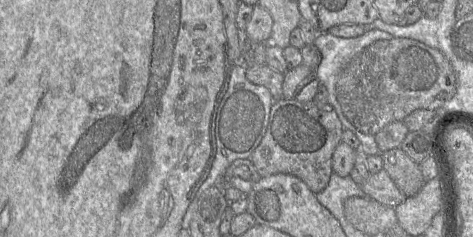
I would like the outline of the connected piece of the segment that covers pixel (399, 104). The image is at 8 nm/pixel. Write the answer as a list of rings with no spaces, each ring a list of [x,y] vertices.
[[[393,37],[377,40],[354,56],[339,73],[335,91],[348,121],[362,133],[374,136],[387,124],[403,121],[414,110],[443,107],[456,92],[456,74],[450,61],[439,50],[415,39]]]

